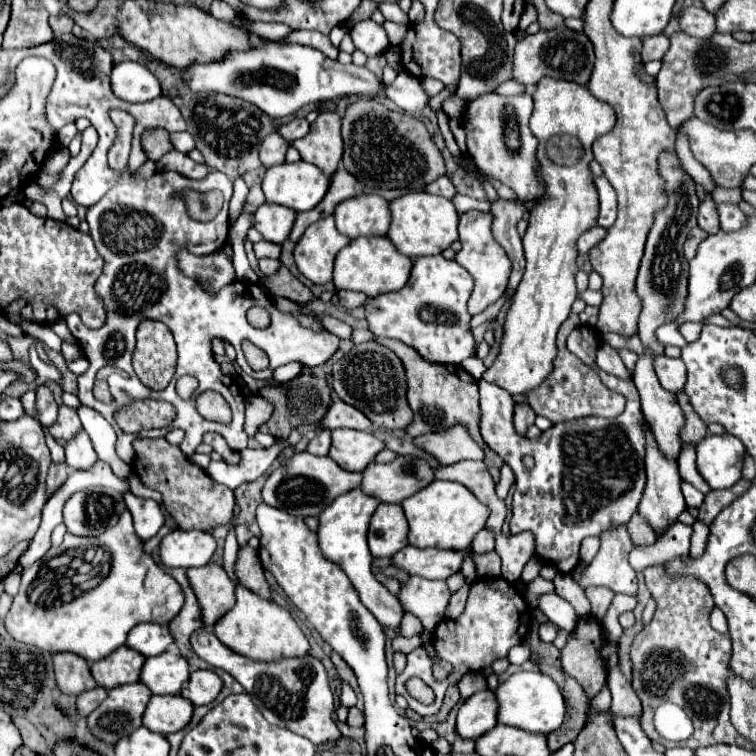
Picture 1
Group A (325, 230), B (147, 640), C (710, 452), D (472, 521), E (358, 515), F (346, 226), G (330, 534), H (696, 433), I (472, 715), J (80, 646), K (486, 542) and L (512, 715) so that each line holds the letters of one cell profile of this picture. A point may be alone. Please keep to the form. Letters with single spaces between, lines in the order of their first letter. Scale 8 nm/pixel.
A
B
C
D
E G
F
H
I
J
K
L

